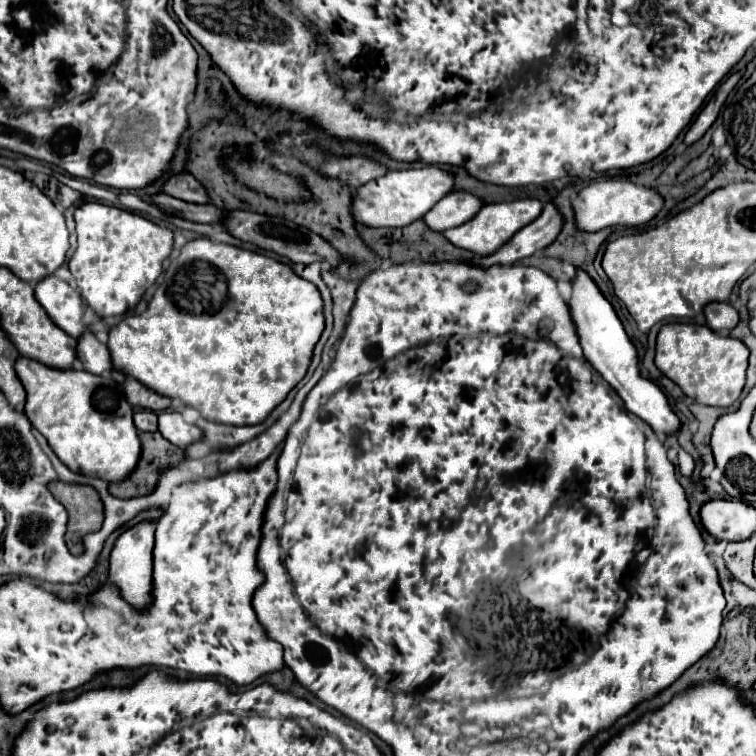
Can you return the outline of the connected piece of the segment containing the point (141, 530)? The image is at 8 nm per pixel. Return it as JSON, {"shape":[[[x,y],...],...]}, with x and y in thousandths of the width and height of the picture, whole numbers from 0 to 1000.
{"shape":[[[189,688],[179,693],[176,698],[165,701],[149,728],[147,728],[147,749],[144,749],[144,767],[160,778],[160,788],[176,802],[176,804],[192,804],[200,794],[200,730],[202,730],[202,704],[205,693],[197,688]]]}

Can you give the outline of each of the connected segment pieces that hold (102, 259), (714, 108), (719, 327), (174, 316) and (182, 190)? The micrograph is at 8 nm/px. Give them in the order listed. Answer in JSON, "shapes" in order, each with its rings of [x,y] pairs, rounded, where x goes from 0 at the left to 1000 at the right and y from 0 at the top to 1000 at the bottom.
{"shapes":[[[[131,267],[107,270],[99,278],[99,291],[104,325],[89,352],[104,376],[107,392],[131,421],[165,415],[213,362],[213,349],[229,328],[229,307],[176,280]]],[[[975,95],[975,98],[967,98],[967,101],[946,119],[946,124],[938,130],[938,135],[933,138],[933,143],[922,151],[919,161],[917,161],[914,169],[909,172],[906,185],[903,185],[909,193],[914,193],[914,190],[919,190],[925,183],[930,183],[930,177],[933,177],[933,175],[938,172],[938,167],[946,161],[946,156],[948,156],[948,151],[951,151],[951,146],[954,146],[959,130],[962,130],[964,122],[970,119],[970,114],[978,108],[978,103],[980,103],[978,95]]],[[[940,399],[933,405],[935,431],[946,439],[964,439],[978,429],[978,413],[964,399]]],[[[261,315],[261,317],[247,320],[239,328],[237,339],[231,344],[226,344],[224,354],[216,362],[216,373],[208,378],[205,392],[194,402],[194,410],[181,418],[165,418],[155,431],[149,431],[144,437],[142,460],[147,466],[149,489],[157,489],[160,495],[165,495],[171,500],[187,503],[187,508],[192,508],[194,513],[202,513],[205,519],[213,519],[216,524],[242,529],[247,537],[261,540],[271,556],[290,558],[290,561],[308,561],[308,563],[332,563],[332,561],[348,558],[358,548],[358,542],[377,529],[382,516],[403,497],[409,479],[411,479],[414,458],[422,450],[427,431],[430,431],[427,397],[422,392],[419,378],[401,370],[398,365],[393,365],[385,357],[385,352],[380,352],[369,344],[361,344],[356,339],[324,331],[324,328],[313,328],[313,325],[295,323],[295,320],[276,320],[276,315]]],[[[253,230],[226,233],[216,251],[218,251],[218,257],[226,257],[226,259],[245,265],[245,267],[271,267],[271,270],[279,267],[271,246]]]]}

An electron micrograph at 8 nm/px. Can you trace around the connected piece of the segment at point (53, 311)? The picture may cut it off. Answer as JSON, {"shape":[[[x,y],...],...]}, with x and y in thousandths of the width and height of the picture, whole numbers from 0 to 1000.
{"shape":[[[62,365],[60,370],[49,373],[46,378],[46,394],[60,407],[65,421],[91,444],[104,447],[110,439],[110,405],[107,392],[102,384],[97,384],[86,370],[78,370],[75,365]]]}

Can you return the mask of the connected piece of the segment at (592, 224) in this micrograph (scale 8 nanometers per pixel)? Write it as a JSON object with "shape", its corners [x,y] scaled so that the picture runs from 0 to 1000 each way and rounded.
{"shape":[[[790,241],[776,249],[771,249],[763,262],[758,265],[758,280],[761,280],[761,299],[769,307],[792,307],[803,299],[845,299],[858,294],[872,278],[877,275],[877,262],[864,254],[853,251],[845,243],[835,241]]]}

